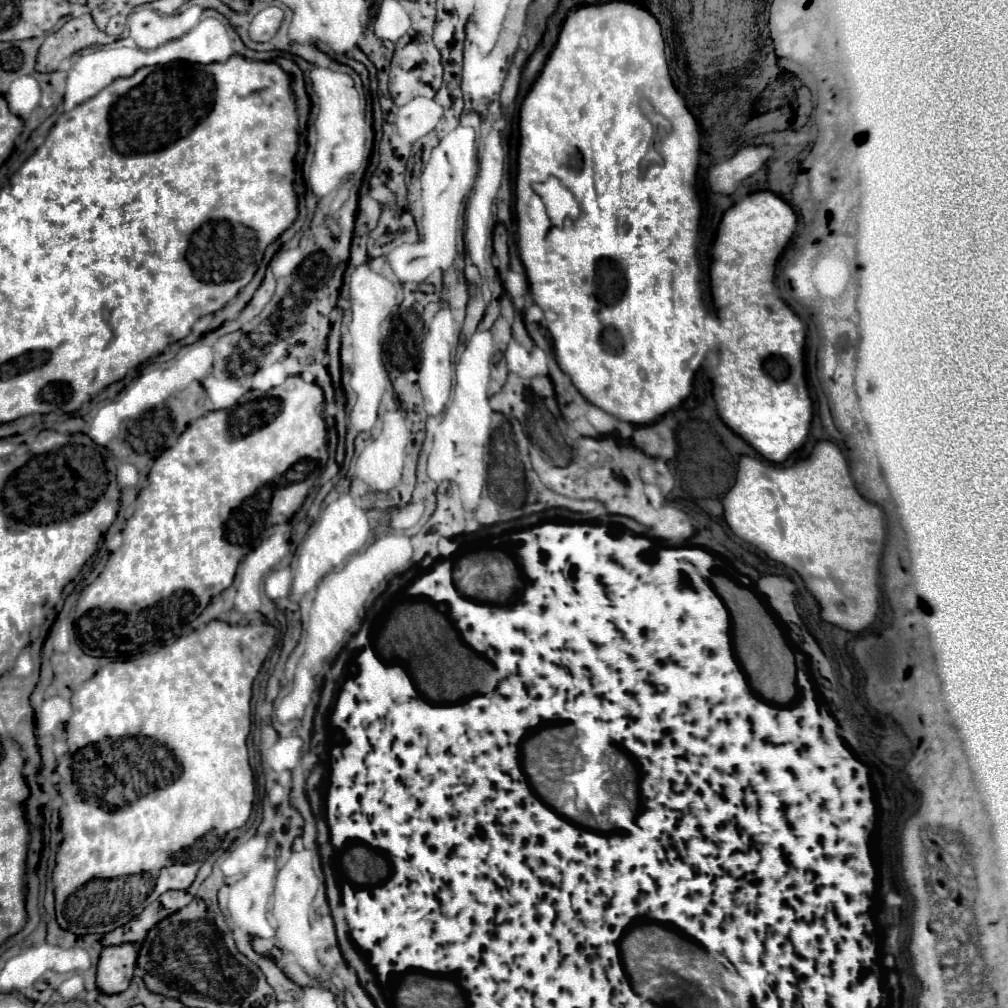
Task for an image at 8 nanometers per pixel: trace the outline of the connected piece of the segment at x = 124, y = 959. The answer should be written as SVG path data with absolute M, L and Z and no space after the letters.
M118 945L102 949L96 967L96 985L102 993L122 993L128 989L136 967L134 945Z

